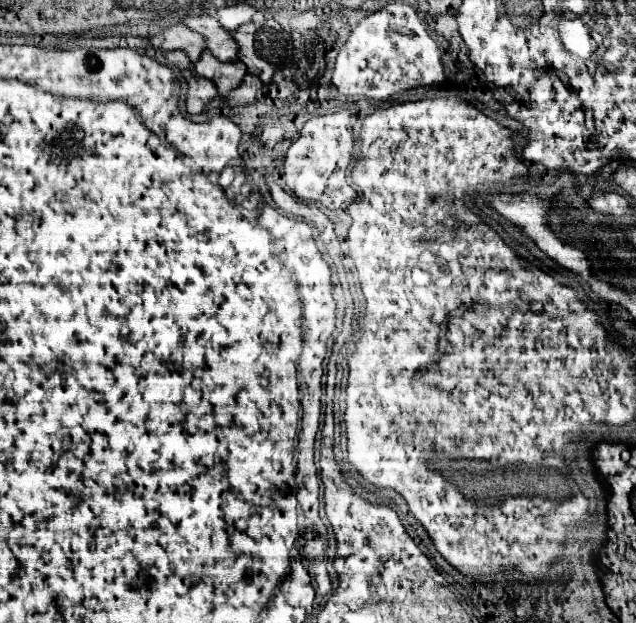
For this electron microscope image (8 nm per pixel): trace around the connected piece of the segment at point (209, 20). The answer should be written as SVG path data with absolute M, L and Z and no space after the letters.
M200 15L200 17L188 17L184 19L184 23L198 31L200 35L206 37L208 49L212 51L212 55L216 55L220 61L232 63L234 59L238 59L238 45L234 43L234 37L210 15Z

